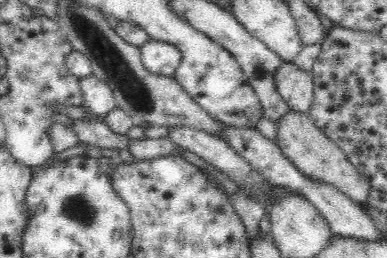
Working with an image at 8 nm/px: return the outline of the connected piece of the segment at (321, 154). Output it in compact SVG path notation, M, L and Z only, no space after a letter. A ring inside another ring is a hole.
M291 110L290 113L286 113L282 119L278 119L276 122L278 124L278 147L301 173L310 179L333 185L338 191L341 191L356 203L362 204L368 199L368 191L371 188L368 179L362 177L356 171L344 152L340 151L340 148L314 125L307 113L303 114Z

